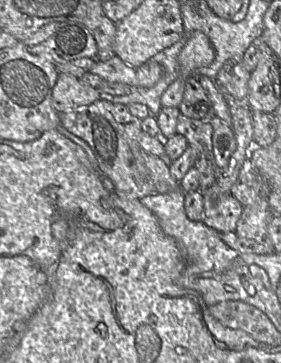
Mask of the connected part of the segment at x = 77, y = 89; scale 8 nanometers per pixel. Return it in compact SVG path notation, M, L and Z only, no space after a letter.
M59 73L52 90L52 107L58 113L65 113L91 105L101 98L102 93L98 88L83 83L77 77Z

